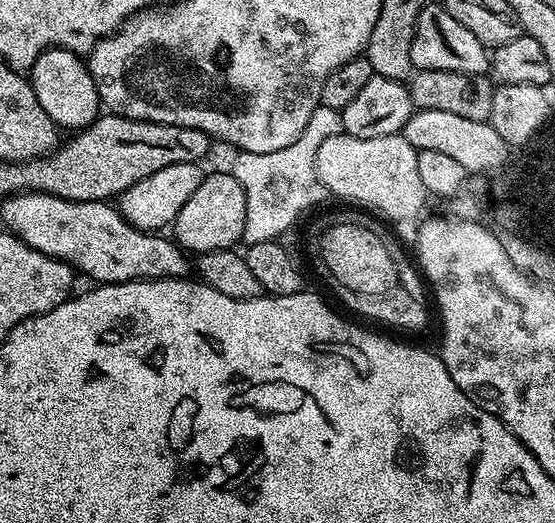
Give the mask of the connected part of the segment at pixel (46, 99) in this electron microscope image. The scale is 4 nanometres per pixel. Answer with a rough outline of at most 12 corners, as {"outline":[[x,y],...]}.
{"outline":[[48,47],[29,82],[60,129],[101,114],[86,62]]}

